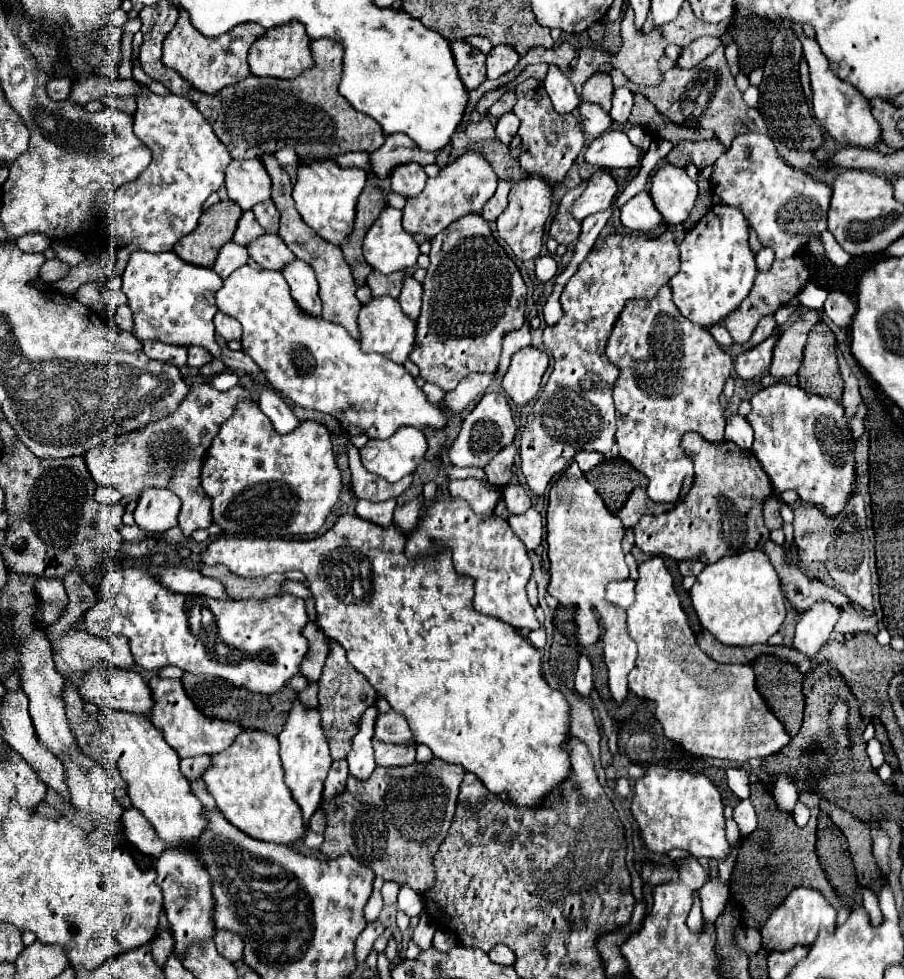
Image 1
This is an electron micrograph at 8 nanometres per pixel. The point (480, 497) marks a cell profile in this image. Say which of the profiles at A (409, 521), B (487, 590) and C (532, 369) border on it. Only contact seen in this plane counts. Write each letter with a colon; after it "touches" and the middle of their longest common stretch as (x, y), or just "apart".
A: apart
B: touches (469, 505)
C: apart

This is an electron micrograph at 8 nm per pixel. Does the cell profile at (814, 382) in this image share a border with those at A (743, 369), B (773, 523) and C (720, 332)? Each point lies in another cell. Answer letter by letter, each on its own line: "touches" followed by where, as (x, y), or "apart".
A: apart
B: apart
C: apart

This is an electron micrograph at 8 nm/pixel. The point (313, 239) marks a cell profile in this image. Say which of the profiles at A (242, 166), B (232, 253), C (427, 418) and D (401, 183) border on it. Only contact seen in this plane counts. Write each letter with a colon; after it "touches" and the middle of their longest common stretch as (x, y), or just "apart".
A: touches (267, 175)
B: apart
C: touches (342, 326)
D: apart

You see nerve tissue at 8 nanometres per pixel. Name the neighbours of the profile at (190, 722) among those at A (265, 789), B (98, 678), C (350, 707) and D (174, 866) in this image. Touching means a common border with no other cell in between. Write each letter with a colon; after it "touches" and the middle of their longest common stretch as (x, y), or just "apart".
A: touches (231, 744)
B: touches (153, 699)
C: apart
D: touches (164, 739)

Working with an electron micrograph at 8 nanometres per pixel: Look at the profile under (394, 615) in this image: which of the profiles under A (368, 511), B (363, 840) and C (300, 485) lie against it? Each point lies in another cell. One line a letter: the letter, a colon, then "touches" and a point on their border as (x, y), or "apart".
A: touches (371, 521)
B: touches (450, 762)
C: touches (254, 536)

